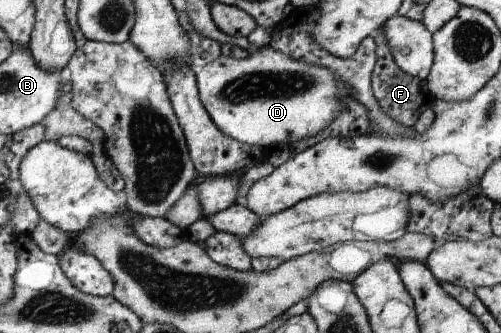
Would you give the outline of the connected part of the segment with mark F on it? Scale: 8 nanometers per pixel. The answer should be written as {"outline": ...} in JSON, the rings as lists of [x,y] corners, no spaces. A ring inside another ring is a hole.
{"outline":[[[384,27],[374,32],[373,37],[377,42],[377,67],[373,72],[372,86],[374,94],[382,106],[382,110],[396,120],[398,124],[411,128],[420,120],[422,112],[426,108],[432,108],[432,97],[429,95],[429,89],[426,88],[424,82],[418,77],[412,76],[410,73],[404,72],[398,66],[397,60],[386,36],[384,36]]]}

